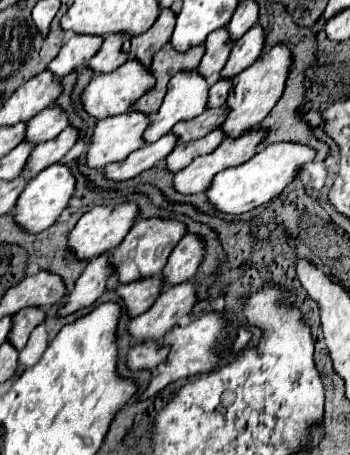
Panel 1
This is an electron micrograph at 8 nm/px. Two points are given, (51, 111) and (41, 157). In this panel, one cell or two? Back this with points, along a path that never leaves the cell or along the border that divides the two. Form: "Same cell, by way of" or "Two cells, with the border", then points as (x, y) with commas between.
Two cells, with the border (34, 145), (52, 141), (62, 130), (69, 127)

